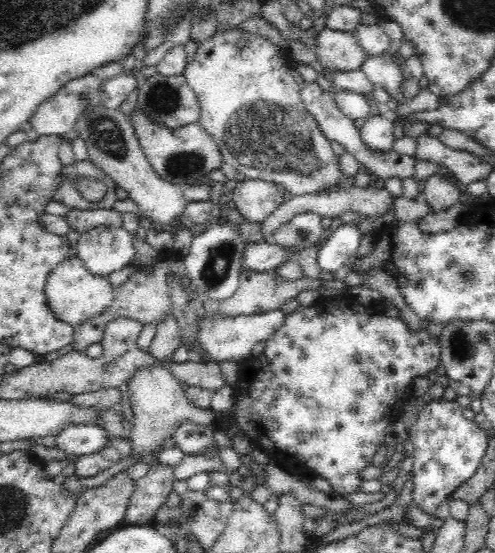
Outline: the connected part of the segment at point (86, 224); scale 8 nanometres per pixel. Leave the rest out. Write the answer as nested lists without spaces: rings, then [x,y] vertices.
[[[95,207],[86,210],[70,209],[70,211],[63,216],[69,222],[71,230],[84,233],[90,228],[97,225],[109,225],[111,227],[122,227],[123,220],[121,213],[111,209],[97,209]]]

